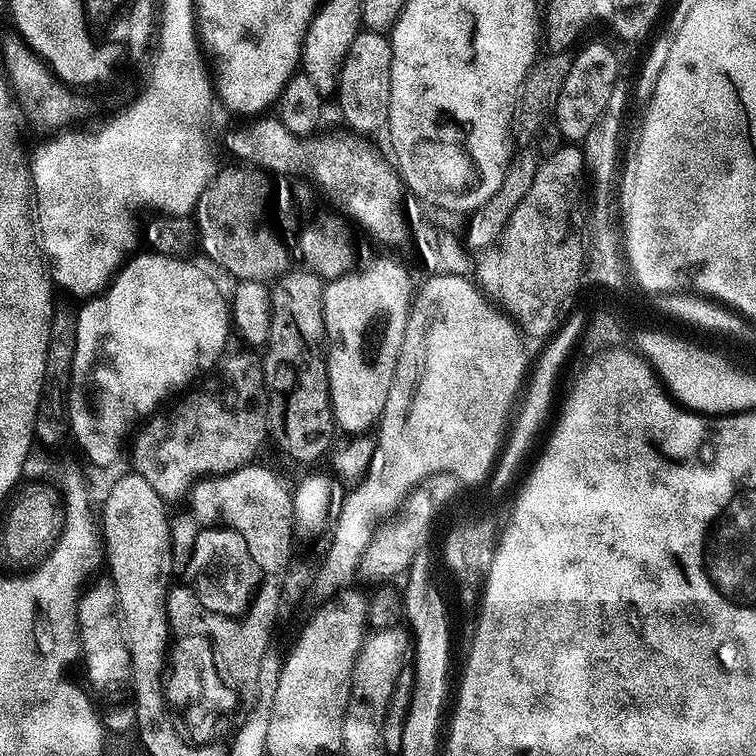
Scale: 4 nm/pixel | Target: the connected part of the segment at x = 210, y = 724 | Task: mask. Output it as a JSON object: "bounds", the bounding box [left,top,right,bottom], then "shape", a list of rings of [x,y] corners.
{"bounds":[165,633,238,744],"shape":[[[183,633],[176,639],[171,643],[166,658],[165,699],[178,717],[187,739],[195,744],[209,743],[218,718],[238,704],[238,697],[217,673],[212,641],[207,636]]]}

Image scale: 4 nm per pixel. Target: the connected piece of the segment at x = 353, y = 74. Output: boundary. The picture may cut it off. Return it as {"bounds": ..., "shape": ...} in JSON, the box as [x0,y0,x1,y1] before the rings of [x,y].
{"bounds":[336,30,392,136],"shape":[[[362,30],[355,36],[350,50],[340,68],[336,97],[338,108],[349,131],[370,136],[387,125],[389,114],[390,82],[389,68],[392,61],[392,46],[385,33]]]}

